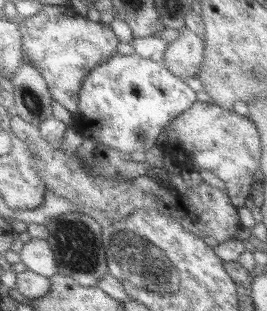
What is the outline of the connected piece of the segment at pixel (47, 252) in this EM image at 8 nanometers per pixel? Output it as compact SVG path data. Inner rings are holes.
M30 239L23 243L19 254L20 262L23 262L29 271L47 278L58 273L53 251L46 239Z

